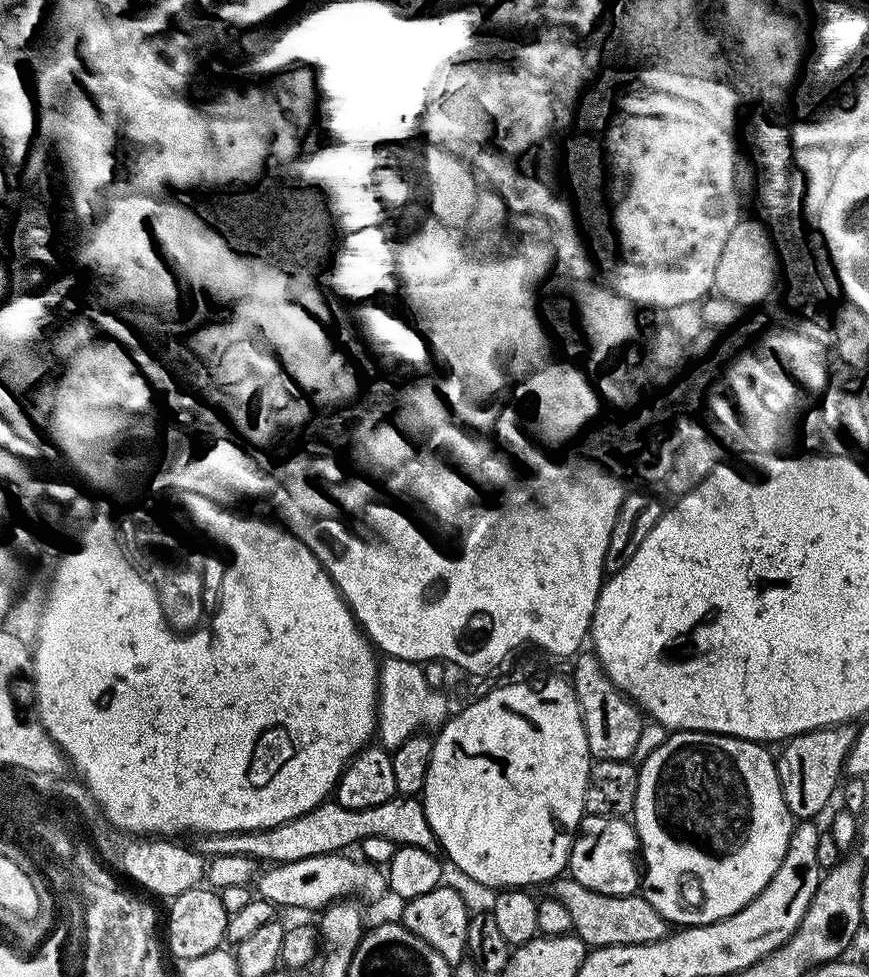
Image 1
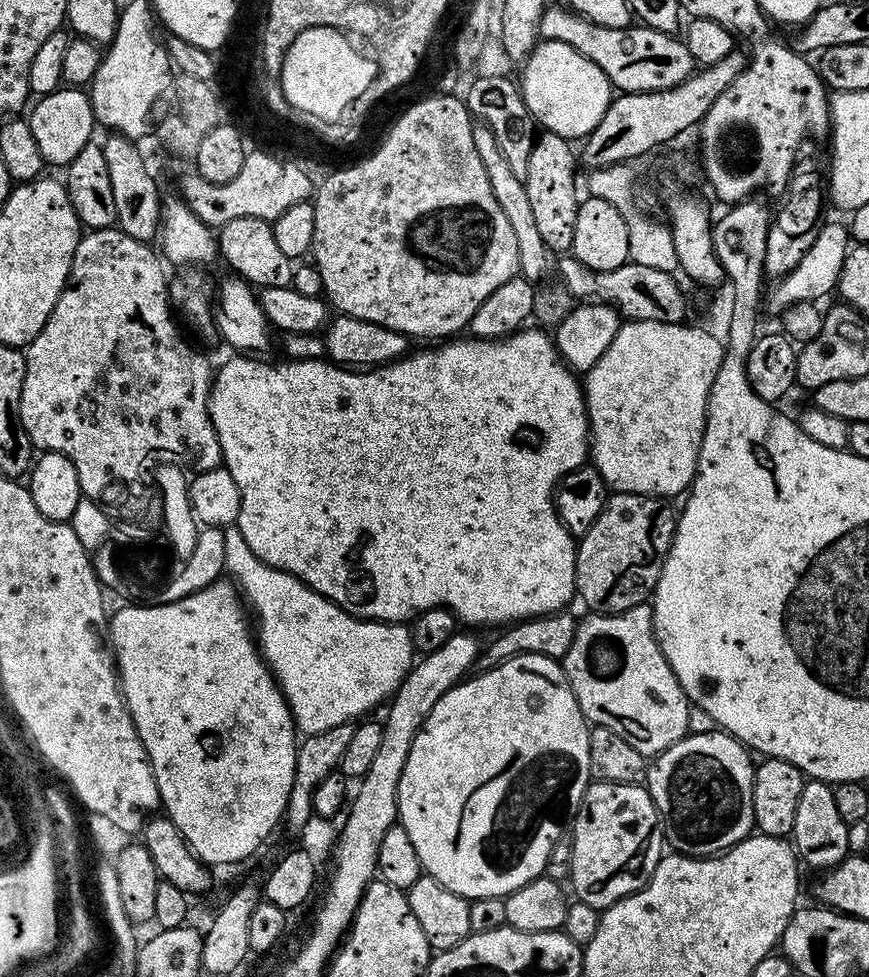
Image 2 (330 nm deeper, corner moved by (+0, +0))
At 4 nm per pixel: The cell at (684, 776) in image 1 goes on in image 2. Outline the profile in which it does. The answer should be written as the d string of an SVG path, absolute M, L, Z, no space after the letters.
M723 730L685 735L674 746L651 761L646 787L660 812L660 823L673 853L681 856L719 856L727 848L753 835L754 818L754 760L749 749Z

